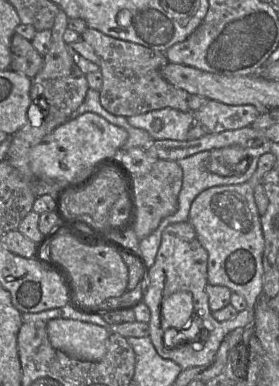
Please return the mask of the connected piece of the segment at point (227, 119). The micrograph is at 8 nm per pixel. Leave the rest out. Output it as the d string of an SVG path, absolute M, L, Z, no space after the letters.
M209 100L192 114L195 121L206 128L208 134L218 134L251 126L260 112L253 105L226 105Z

